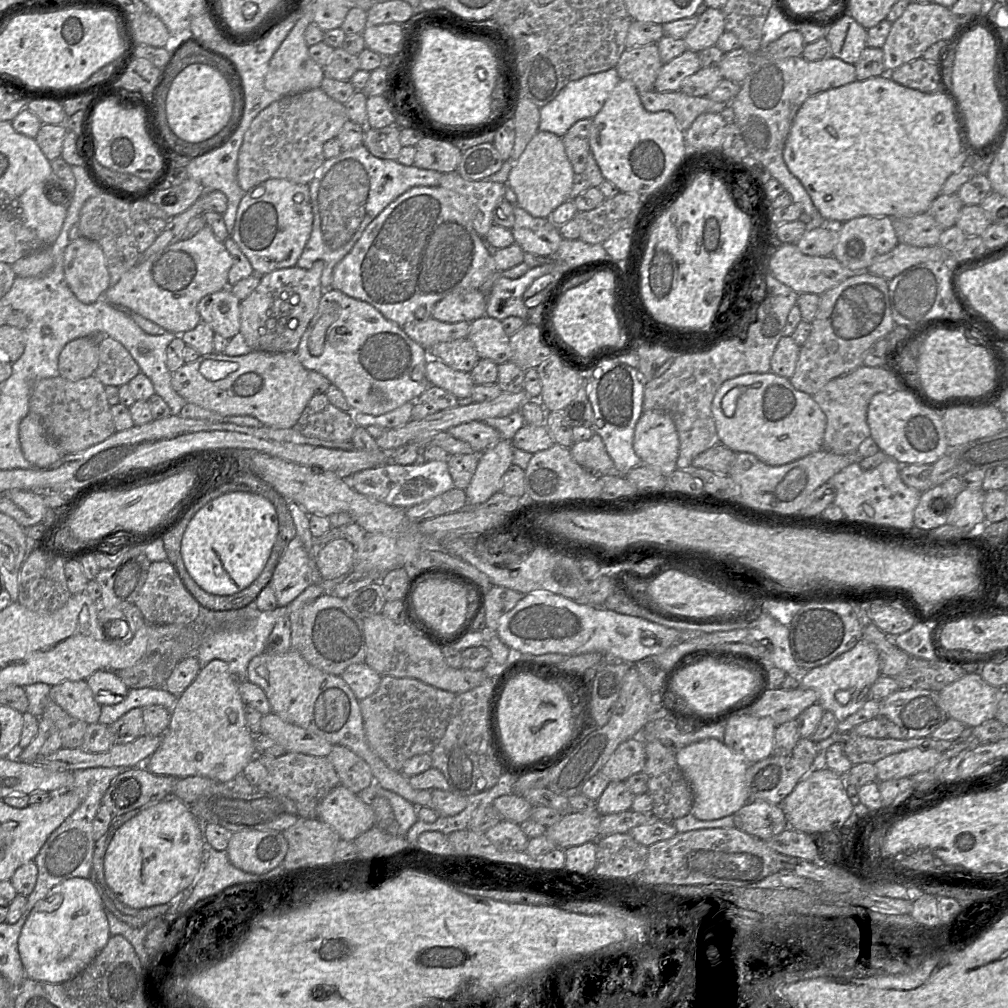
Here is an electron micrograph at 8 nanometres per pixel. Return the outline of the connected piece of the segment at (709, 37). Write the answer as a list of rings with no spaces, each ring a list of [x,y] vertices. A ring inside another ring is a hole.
[[[708,7],[699,16],[696,26],[684,37],[687,49],[698,53],[714,46],[725,31],[722,9]]]

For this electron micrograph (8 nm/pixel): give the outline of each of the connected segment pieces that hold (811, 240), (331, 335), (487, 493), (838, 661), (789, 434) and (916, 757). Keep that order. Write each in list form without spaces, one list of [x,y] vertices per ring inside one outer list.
[[[826,221],[826,225],[808,227],[795,243],[799,250],[809,256],[831,256],[837,243],[837,231],[844,222]]]
[[[333,288],[325,289],[319,301],[319,307],[316,315],[310,321],[306,331],[301,337],[296,350],[296,355],[302,365],[308,371],[314,371],[325,376],[331,384],[335,385],[344,395],[350,411],[353,413],[364,413],[372,416],[380,416],[388,413],[407,402],[414,402],[431,384],[426,376],[426,362],[428,360],[428,351],[412,340],[396,323],[385,318],[375,307],[365,301],[361,301],[344,294]]]
[[[502,439],[478,455],[475,473],[465,489],[468,505],[479,505],[501,490],[505,472],[513,464],[511,440]]]
[[[861,638],[852,649],[829,663],[803,672],[800,686],[813,689],[818,695],[818,703],[840,722],[857,712],[870,699],[870,689],[879,676],[879,654],[872,643]]]
[[[769,371],[726,380],[712,401],[720,443],[735,453],[751,453],[770,466],[781,466],[823,448],[826,416],[812,396],[796,390],[789,379]]]
[[[911,748],[890,754],[874,763],[876,780],[885,781],[933,769],[940,761],[942,752],[935,749]]]

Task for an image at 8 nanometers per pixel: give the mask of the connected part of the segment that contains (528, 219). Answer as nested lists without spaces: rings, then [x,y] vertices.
[[[518,205],[513,206],[515,221],[511,231],[514,242],[524,253],[539,256],[554,253],[563,239],[559,226],[550,221],[550,218],[534,217]]]

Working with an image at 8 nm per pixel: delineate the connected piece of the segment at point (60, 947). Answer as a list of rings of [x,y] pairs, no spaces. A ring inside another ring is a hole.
[[[70,878],[54,886],[30,912],[18,938],[26,978],[62,983],[81,973],[105,947],[109,938],[105,907],[89,878]]]

